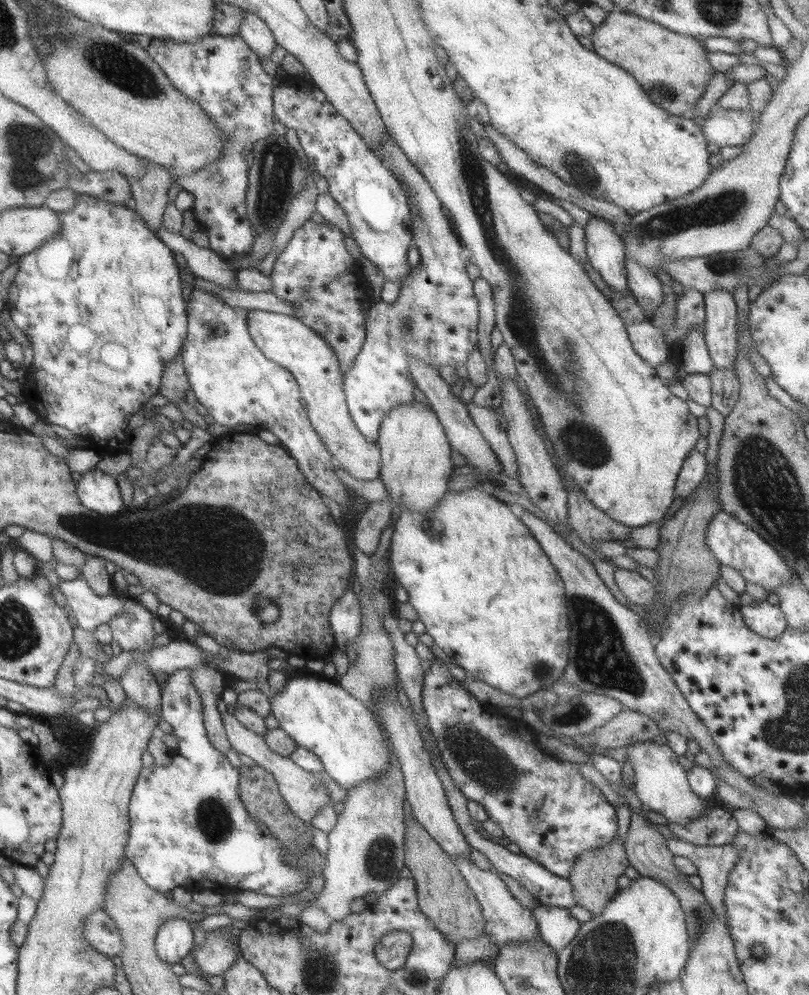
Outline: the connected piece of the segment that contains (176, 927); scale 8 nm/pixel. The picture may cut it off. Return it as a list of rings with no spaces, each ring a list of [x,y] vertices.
[[[171,918],[158,929],[156,955],[170,966],[182,963],[182,959],[191,954],[194,946],[193,924],[185,918]]]

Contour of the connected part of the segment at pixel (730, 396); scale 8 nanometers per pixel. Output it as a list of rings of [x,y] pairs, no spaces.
[[[719,368],[711,372],[711,406],[724,417],[734,408],[740,392],[737,373],[731,368]]]

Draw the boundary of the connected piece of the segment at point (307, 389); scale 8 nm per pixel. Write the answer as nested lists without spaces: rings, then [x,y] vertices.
[[[250,309],[247,325],[252,340],[264,356],[294,375],[301,398],[306,402],[310,422],[332,454],[334,466],[340,466],[356,480],[371,481],[380,478],[381,450],[370,443],[354,424],[343,391],[344,375],[339,369],[338,357],[321,336],[296,317],[265,310]]]

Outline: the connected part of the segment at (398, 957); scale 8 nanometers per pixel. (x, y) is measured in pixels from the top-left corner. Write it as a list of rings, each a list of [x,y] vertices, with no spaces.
[[[392,930],[378,941],[374,954],[384,968],[398,969],[406,966],[412,946],[414,943],[410,933],[406,933],[406,930]]]

